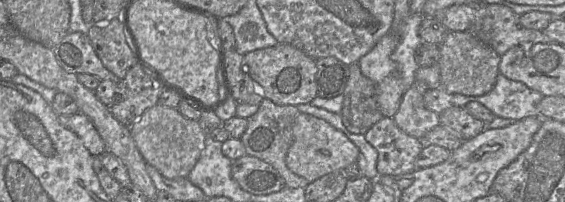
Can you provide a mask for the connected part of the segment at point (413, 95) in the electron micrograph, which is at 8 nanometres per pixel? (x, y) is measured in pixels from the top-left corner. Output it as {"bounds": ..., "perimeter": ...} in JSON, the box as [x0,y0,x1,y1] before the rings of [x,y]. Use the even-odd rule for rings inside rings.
{"bounds":[392,81,440,139],"perimeter":[[[415,81],[403,94],[399,110],[392,117],[401,130],[418,139],[422,139],[427,132],[440,125],[439,114],[425,107],[426,91],[423,83]]]}

